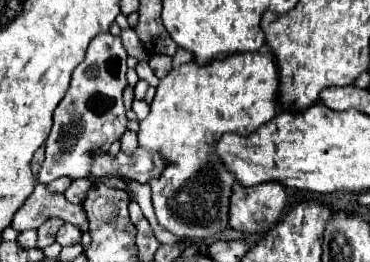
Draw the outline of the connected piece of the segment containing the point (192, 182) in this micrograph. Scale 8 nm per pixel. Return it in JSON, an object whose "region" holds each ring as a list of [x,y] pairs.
{"region":[[[262,51],[230,55],[206,67],[190,61],[172,69],[160,81],[150,113],[140,121],[138,131],[140,141],[158,141],[152,149],[166,161],[162,175],[150,181],[154,213],[160,227],[180,239],[212,239],[224,229],[230,229],[230,195],[236,179],[218,159],[216,143],[228,131],[252,135],[260,125],[268,123],[278,111],[274,91],[278,91],[276,65]]]}

